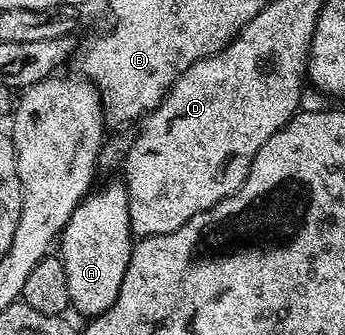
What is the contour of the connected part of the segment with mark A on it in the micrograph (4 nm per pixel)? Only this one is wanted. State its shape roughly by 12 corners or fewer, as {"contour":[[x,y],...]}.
{"contour":[[127,184],[81,200],[58,241],[70,305],[114,306],[134,243]]}

